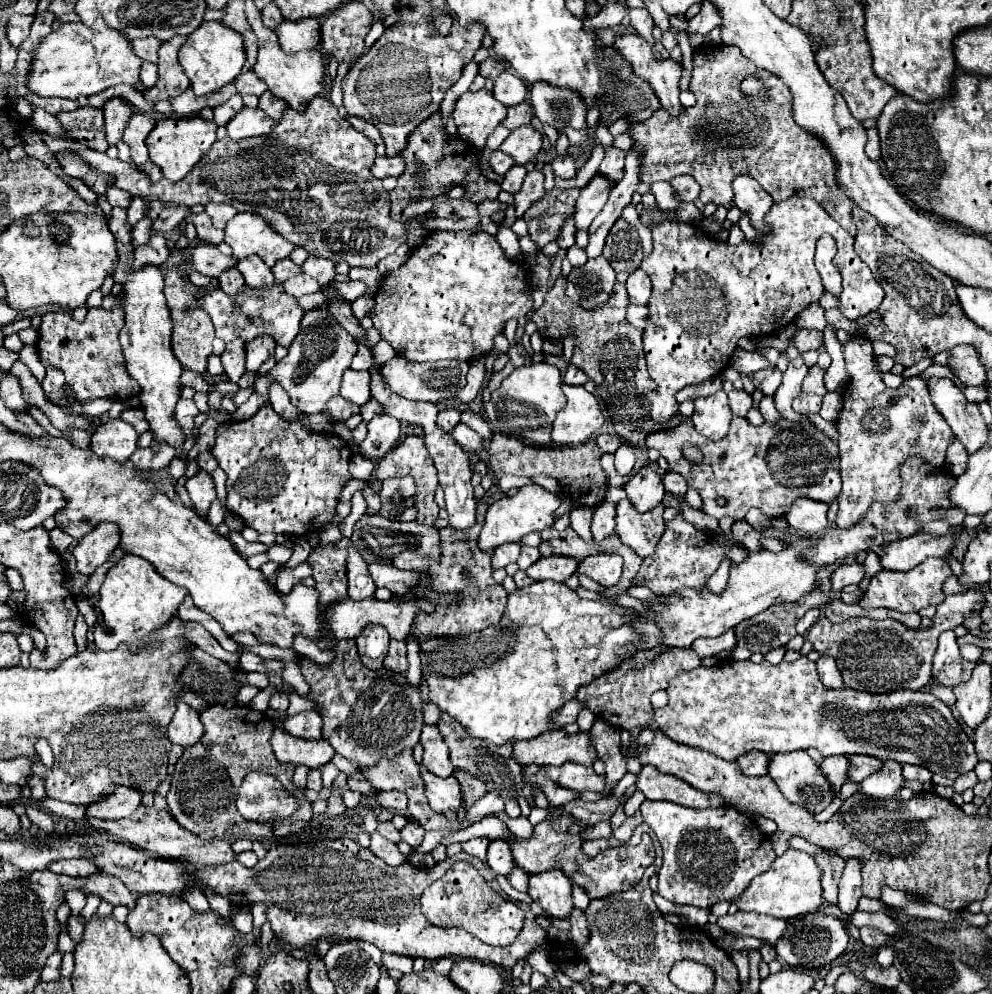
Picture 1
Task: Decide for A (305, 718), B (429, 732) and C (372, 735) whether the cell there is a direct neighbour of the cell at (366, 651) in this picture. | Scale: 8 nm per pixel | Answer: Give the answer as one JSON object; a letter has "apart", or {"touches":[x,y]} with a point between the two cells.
{"A":"apart","B":"apart","C":{"touches":[361,659]}}

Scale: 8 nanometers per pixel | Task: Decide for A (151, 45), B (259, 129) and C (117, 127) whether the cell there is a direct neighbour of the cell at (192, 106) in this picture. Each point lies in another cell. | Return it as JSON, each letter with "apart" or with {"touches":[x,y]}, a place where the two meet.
{"A":"apart","B":"apart","C":"apart"}

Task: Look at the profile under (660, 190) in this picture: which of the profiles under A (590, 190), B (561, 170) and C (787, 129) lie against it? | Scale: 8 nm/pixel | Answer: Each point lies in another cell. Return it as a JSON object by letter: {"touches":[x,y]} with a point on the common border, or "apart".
{"A":"apart","B":"apart","C":{"touches":[660,180]}}

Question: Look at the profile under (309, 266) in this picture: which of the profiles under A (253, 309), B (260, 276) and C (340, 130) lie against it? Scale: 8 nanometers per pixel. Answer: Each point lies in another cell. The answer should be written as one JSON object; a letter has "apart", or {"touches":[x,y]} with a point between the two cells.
{"A":"apart","B":"apart","C":{"touches":[323,257]}}

